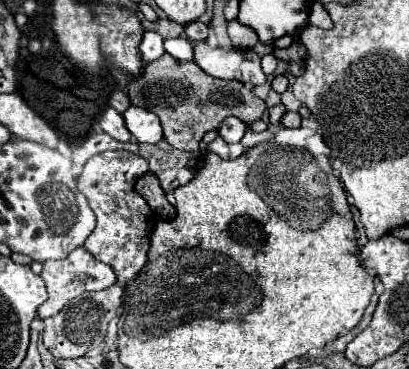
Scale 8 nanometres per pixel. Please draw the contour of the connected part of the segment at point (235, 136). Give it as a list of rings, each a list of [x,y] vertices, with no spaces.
[[[226,118],[220,128],[218,128],[218,134],[228,142],[228,144],[234,144],[234,142],[240,142],[244,132],[246,132],[246,124],[240,122],[238,118]]]

